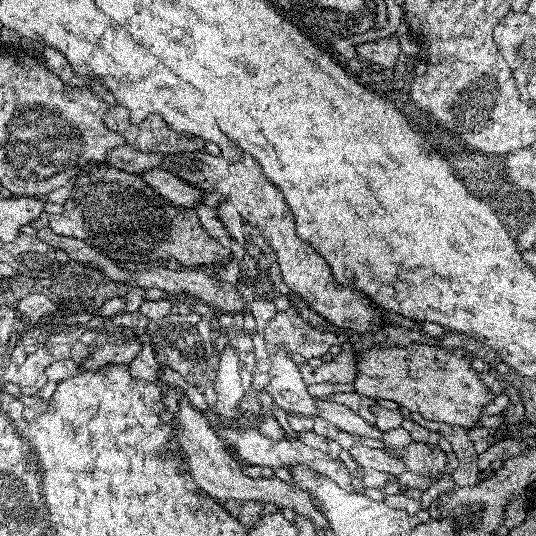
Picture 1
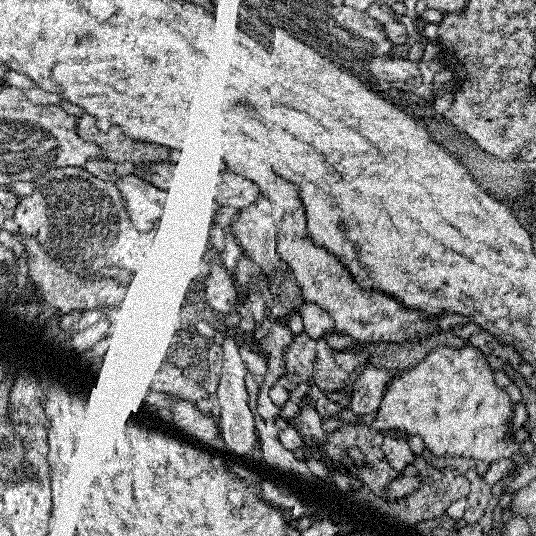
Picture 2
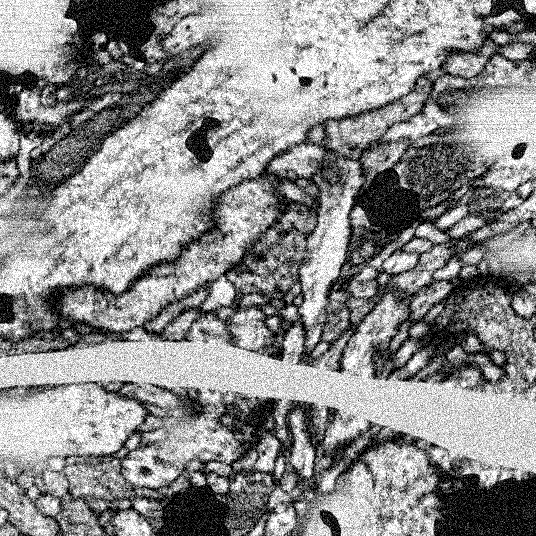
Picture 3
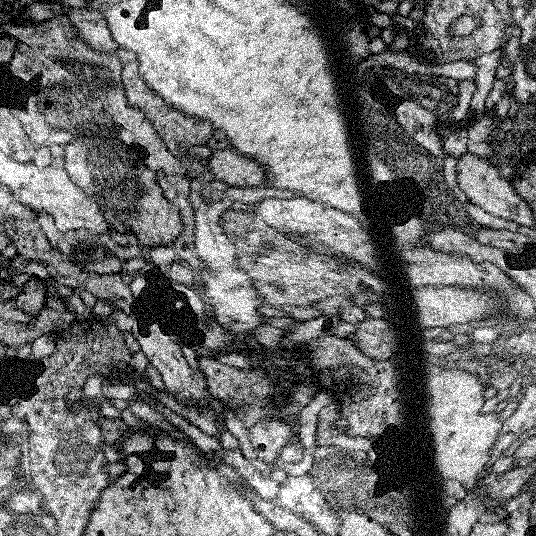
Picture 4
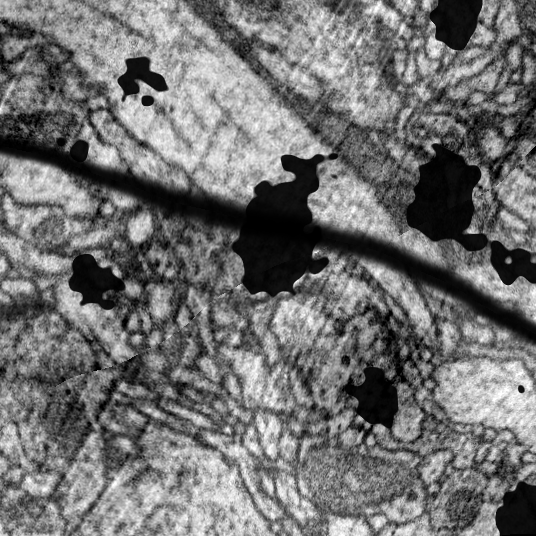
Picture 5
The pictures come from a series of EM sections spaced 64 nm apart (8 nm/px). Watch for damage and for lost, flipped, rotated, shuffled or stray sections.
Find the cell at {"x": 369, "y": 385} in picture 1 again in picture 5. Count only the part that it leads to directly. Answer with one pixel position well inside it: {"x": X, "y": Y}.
{"x": 486, "y": 392}

